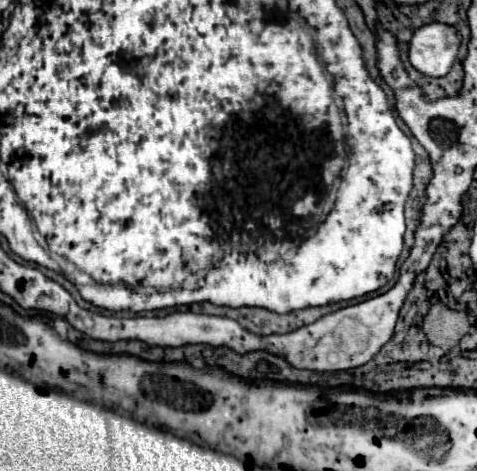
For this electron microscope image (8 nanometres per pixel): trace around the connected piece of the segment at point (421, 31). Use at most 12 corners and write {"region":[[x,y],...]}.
{"region":[[427,23],[409,39],[409,61],[427,77],[449,73],[461,37]]}

